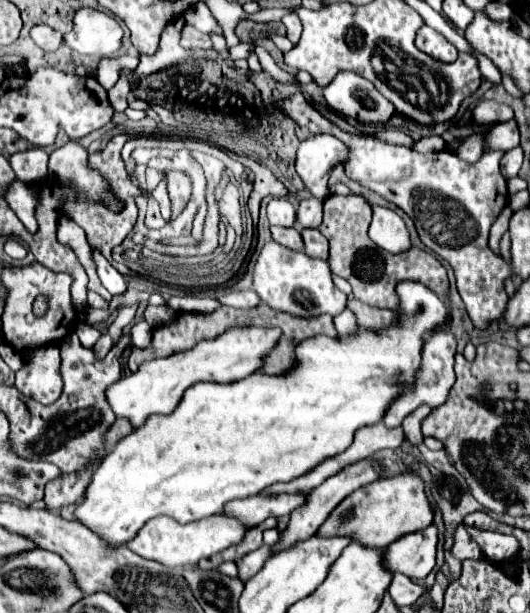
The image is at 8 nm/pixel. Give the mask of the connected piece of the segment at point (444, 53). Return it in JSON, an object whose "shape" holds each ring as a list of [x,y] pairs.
{"shape":[[[423,25],[419,31],[417,31],[417,37],[415,37],[415,45],[419,51],[431,55],[433,59],[441,61],[441,63],[453,63],[457,59],[457,49],[437,31],[433,31],[431,27]]]}

